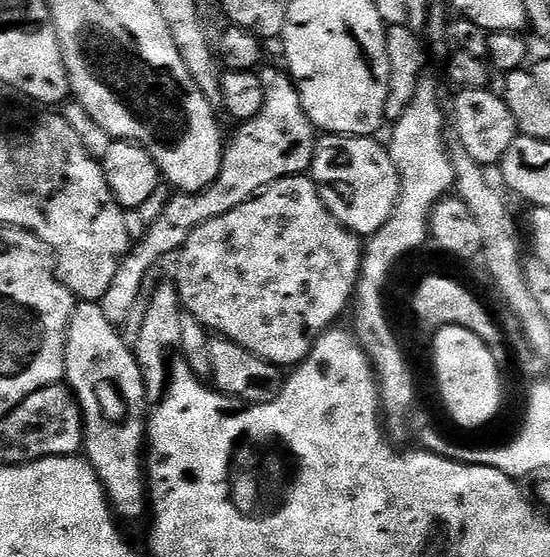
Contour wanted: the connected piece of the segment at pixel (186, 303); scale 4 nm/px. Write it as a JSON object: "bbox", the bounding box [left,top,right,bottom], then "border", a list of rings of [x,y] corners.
{"bbox":[177,176,364,368],"border":[[[296,176],[294,178],[282,178],[272,186],[267,187],[262,194],[255,195],[245,204],[233,208],[233,212],[225,212],[225,216],[217,216],[205,224],[201,224],[185,240],[182,250],[177,255],[179,261],[179,287],[177,293],[182,309],[194,318],[212,335],[227,338],[231,342],[241,344],[249,352],[261,356],[266,362],[271,362],[280,368],[295,368],[300,362],[304,362],[315,348],[315,342],[320,336],[328,333],[331,326],[343,313],[348,313],[355,297],[355,286],[359,283],[359,273],[363,263],[364,243],[360,235],[352,230],[347,230],[341,223],[325,208],[325,204],[319,195],[319,189],[307,176]]]}

